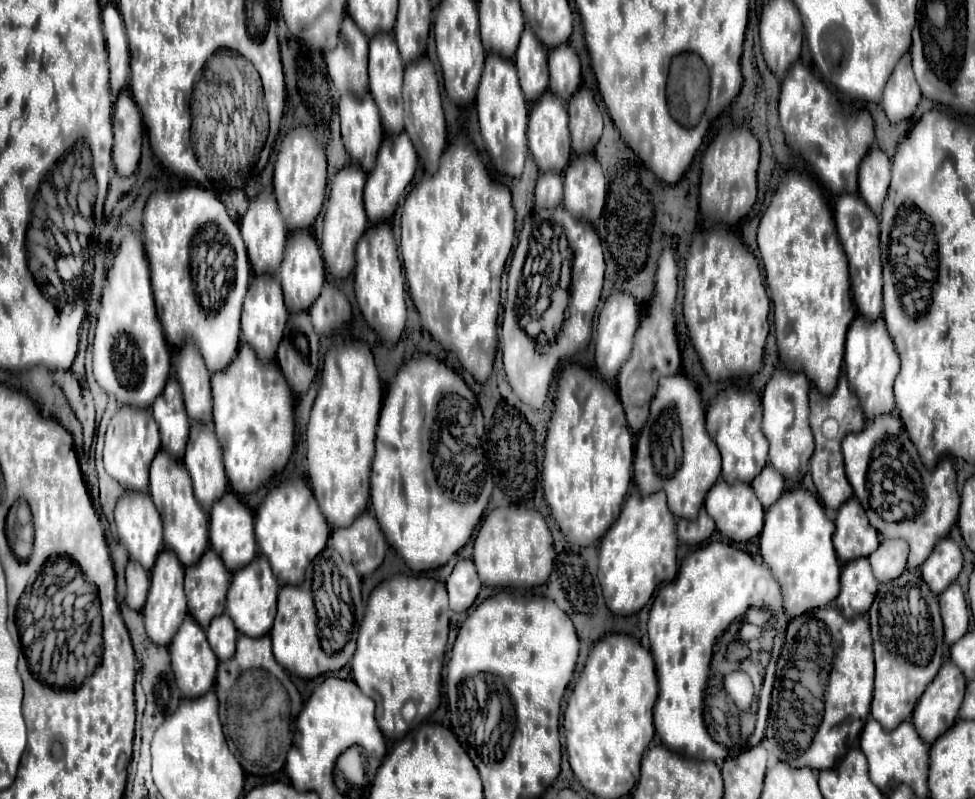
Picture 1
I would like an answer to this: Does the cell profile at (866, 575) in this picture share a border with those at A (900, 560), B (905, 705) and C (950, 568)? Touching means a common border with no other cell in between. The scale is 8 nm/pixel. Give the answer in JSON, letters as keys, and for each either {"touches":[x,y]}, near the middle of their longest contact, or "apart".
{"A":{"touches":[872,571]},"B":{"touches":[873,599]},"C":"apart"}

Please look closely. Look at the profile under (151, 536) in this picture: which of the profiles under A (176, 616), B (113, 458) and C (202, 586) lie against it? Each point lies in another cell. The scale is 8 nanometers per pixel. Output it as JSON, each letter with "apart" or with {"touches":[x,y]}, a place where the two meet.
{"A":{"touches":[156,559]},"B":{"touches":[137,491]},"C":"apart"}

